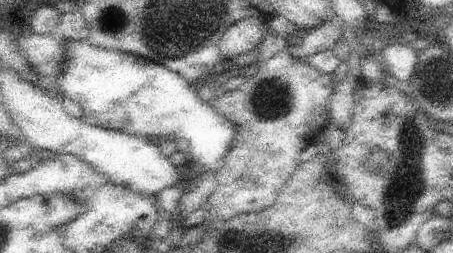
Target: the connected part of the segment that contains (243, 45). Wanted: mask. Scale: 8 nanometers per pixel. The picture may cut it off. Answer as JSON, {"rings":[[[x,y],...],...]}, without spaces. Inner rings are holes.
{"rings":[[[263,16],[244,18],[228,26],[222,34],[220,52],[228,60],[233,56],[248,54],[256,50],[270,32],[269,19]]]}

